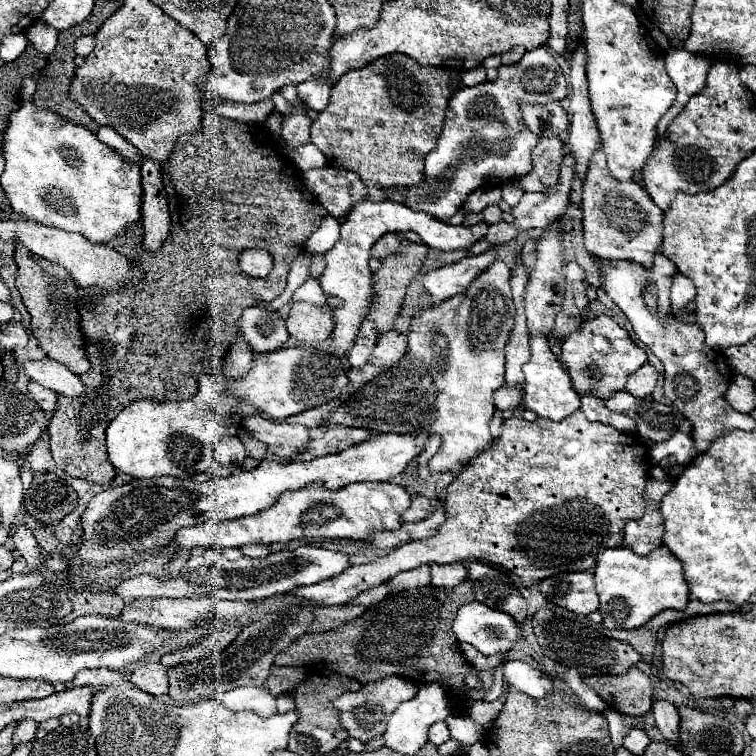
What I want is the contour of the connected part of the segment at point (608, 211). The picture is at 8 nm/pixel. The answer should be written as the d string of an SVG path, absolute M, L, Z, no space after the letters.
M602 148L588 166L582 196L582 228L586 250L598 260L630 260L650 270L654 264L654 254L662 244L664 212L652 202L646 188L638 182L618 182L610 176L606 168L606 158Z

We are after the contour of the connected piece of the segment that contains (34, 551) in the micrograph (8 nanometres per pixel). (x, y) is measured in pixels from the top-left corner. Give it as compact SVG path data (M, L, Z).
M16 526L12 540L16 544L16 550L20 552L20 556L26 558L28 564L38 564L38 568L46 566L46 562L40 560L40 548L36 546L36 540L34 540L32 530L28 526Z

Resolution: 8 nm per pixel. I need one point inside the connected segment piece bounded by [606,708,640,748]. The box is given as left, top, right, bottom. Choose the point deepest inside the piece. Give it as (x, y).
(618, 725)

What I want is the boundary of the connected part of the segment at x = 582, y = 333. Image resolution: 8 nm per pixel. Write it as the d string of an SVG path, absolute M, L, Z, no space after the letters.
M598 314L584 320L582 326L564 340L560 362L566 366L572 388L578 396L596 396L608 400L614 392L624 390L632 372L646 364L646 352L610 316Z

